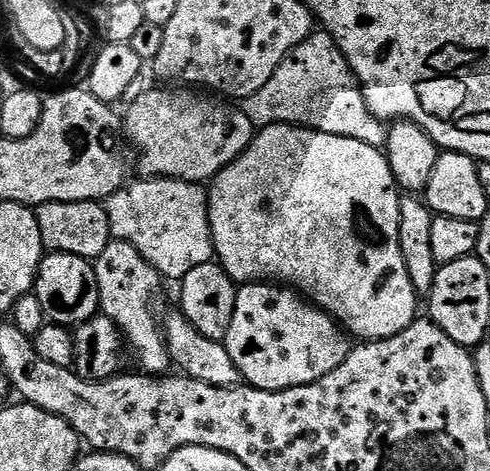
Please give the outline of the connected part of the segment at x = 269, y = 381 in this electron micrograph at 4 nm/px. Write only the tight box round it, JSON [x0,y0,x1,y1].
[223,283,351,393]

